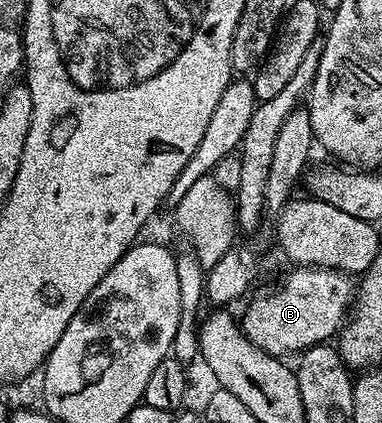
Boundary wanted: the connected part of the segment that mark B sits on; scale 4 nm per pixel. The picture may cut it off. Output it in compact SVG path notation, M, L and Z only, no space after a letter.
M296 267L277 287L272 287L249 301L248 308L244 311L244 319L242 318L244 335L267 355L288 357L284 355L294 354L295 356L297 353L307 351L309 347L327 344L331 340L328 338L331 335L333 338L344 326L353 298L353 280L344 272L331 271L325 267Z

